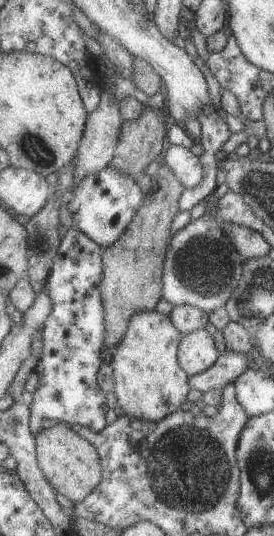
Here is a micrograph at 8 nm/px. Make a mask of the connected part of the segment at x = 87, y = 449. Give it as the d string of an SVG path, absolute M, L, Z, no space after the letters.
M55 422L53 427L42 430L37 436L37 458L39 461L40 469L43 470L47 480L52 484L55 491L68 498L74 504L86 500L92 492L99 488L99 485L103 480L103 464L99 456L96 446L80 436L80 434L74 432L72 427L66 423Z

